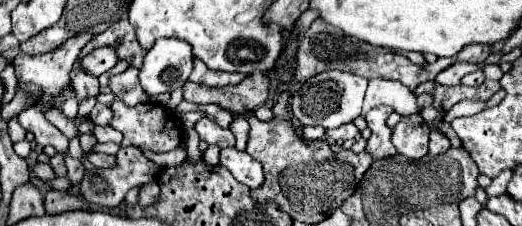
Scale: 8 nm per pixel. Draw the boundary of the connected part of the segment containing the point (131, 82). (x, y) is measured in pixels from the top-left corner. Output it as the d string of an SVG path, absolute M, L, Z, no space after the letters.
M127 68L121 76L113 76L109 82L109 88L113 90L113 94L117 94L127 106L135 106L139 102L149 102L147 94L139 86L137 74L139 74L137 68Z

